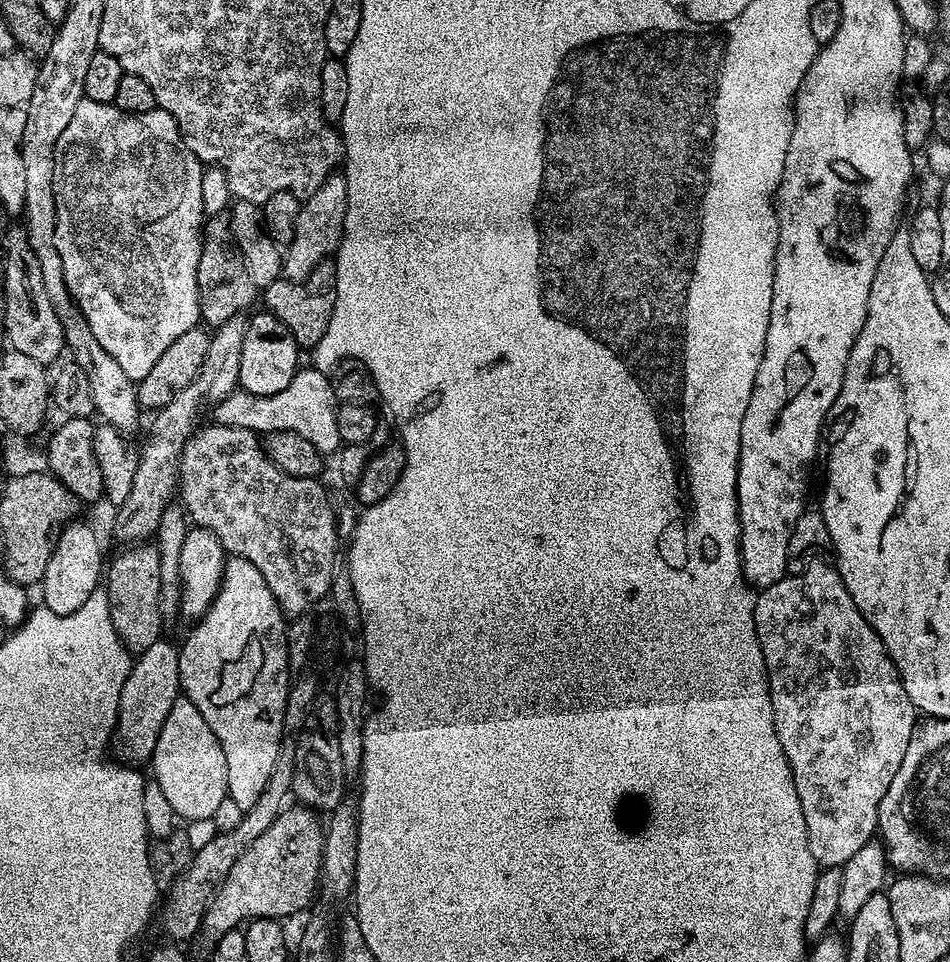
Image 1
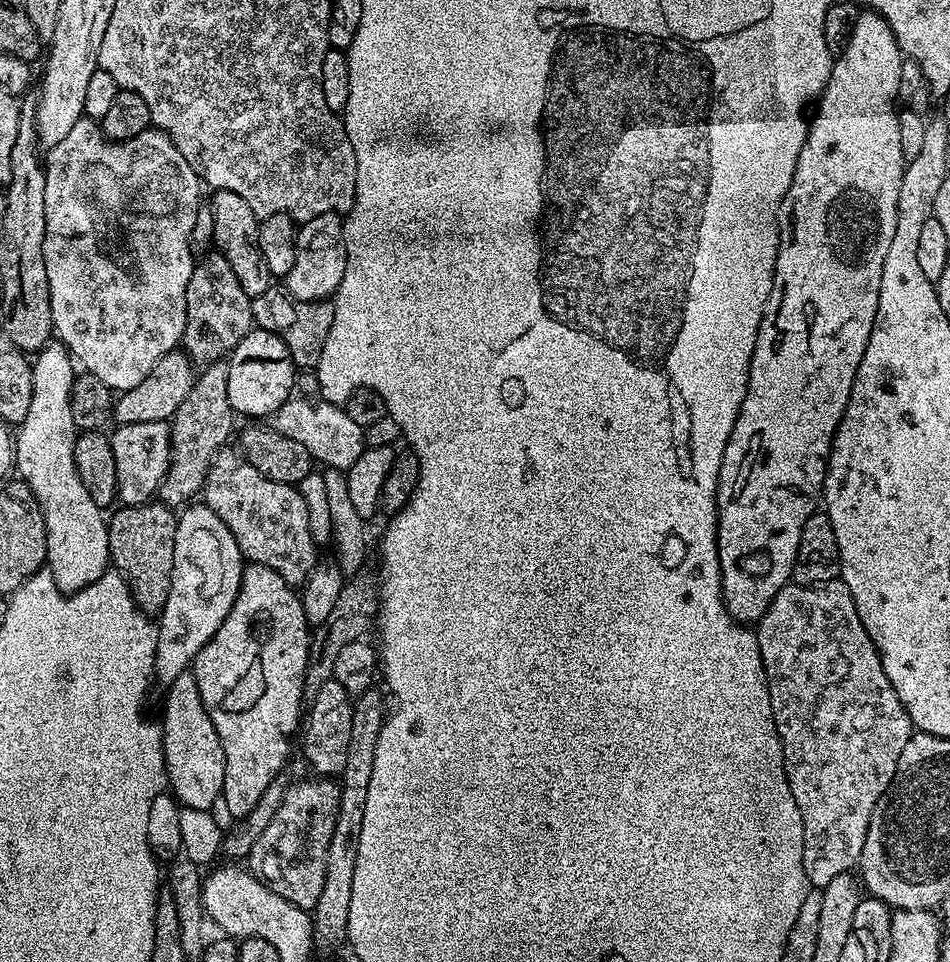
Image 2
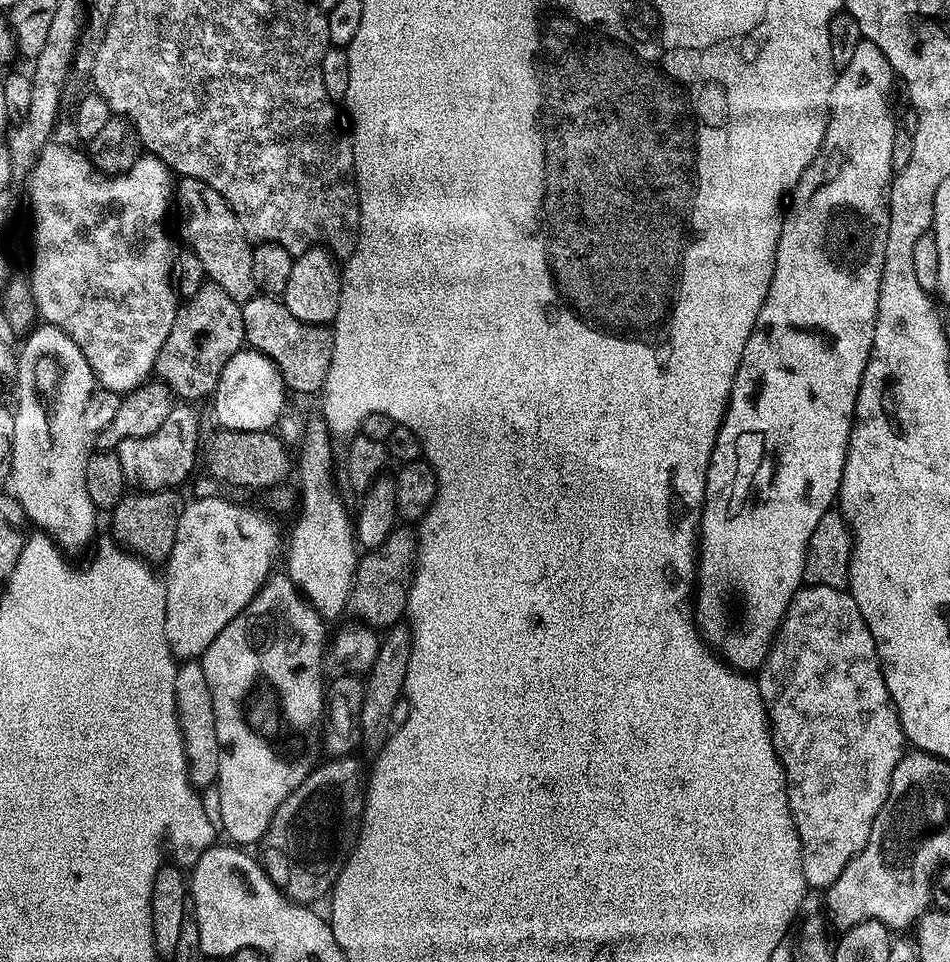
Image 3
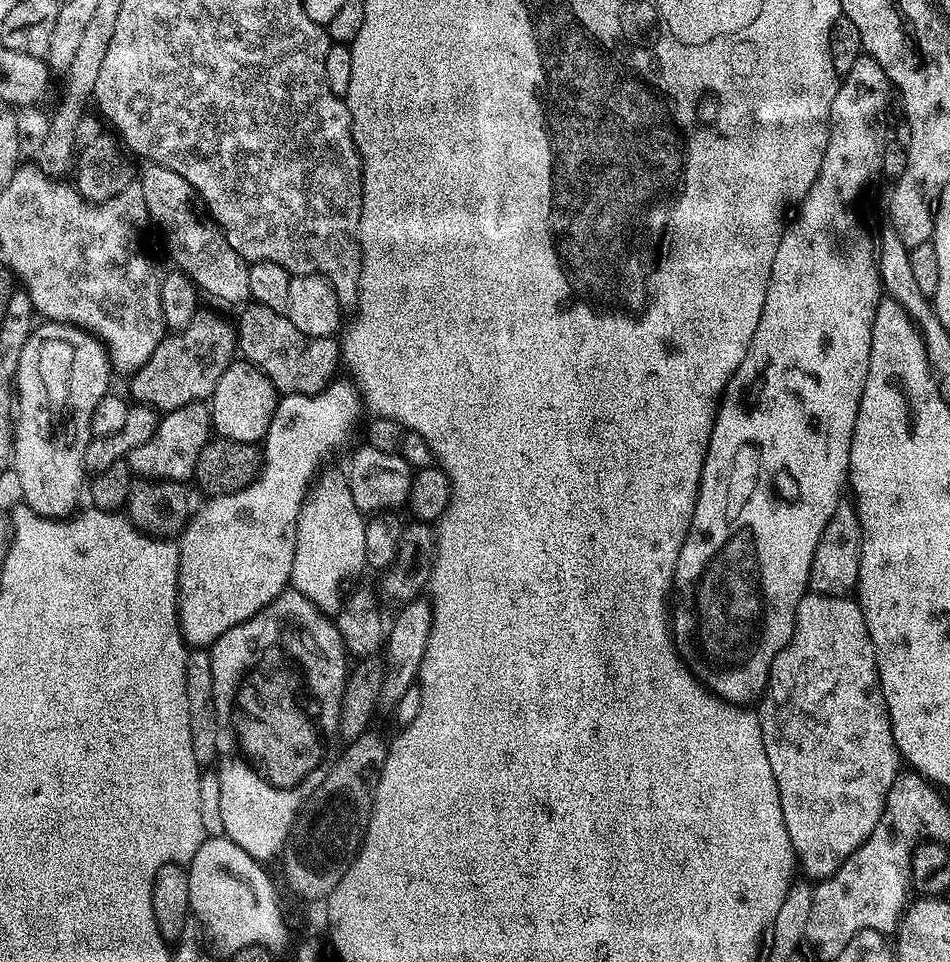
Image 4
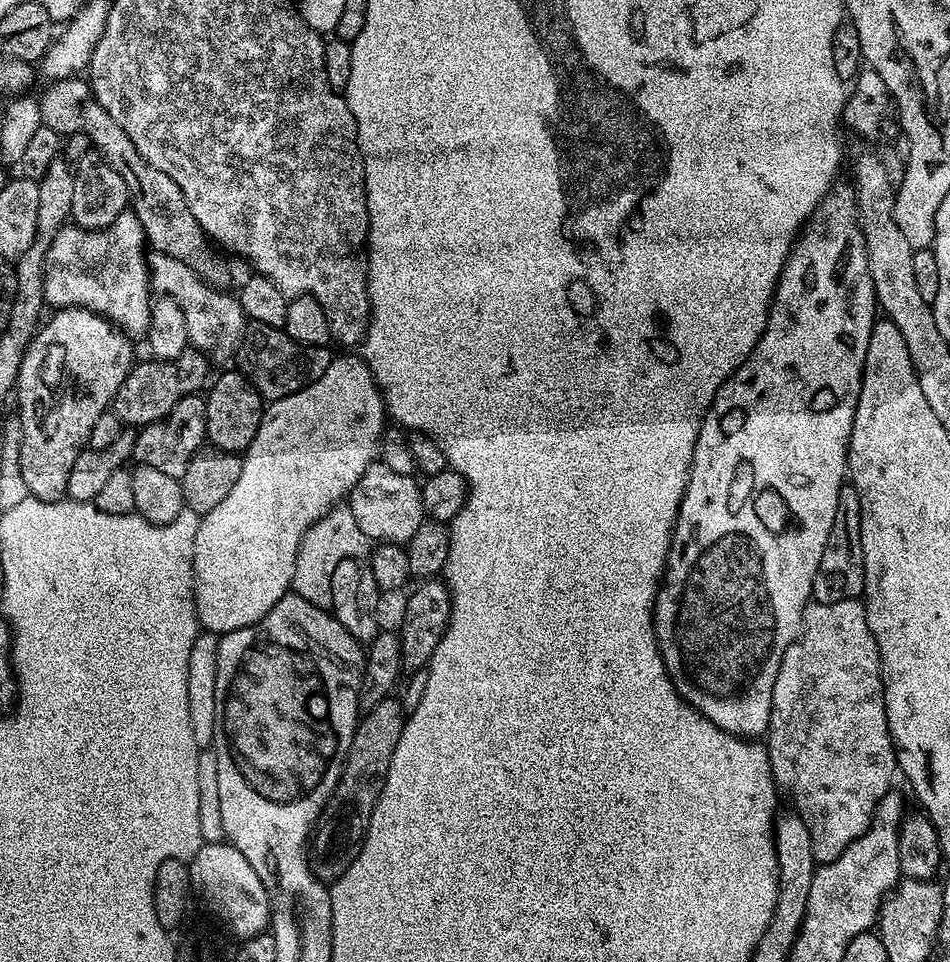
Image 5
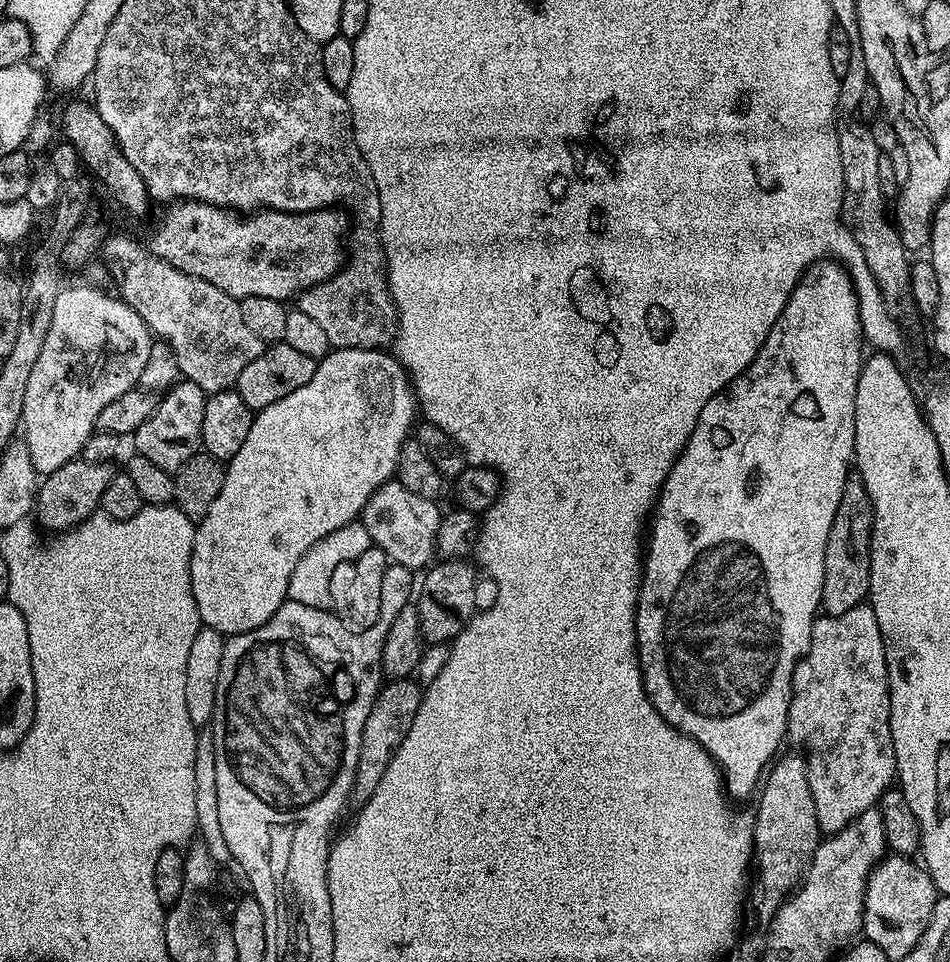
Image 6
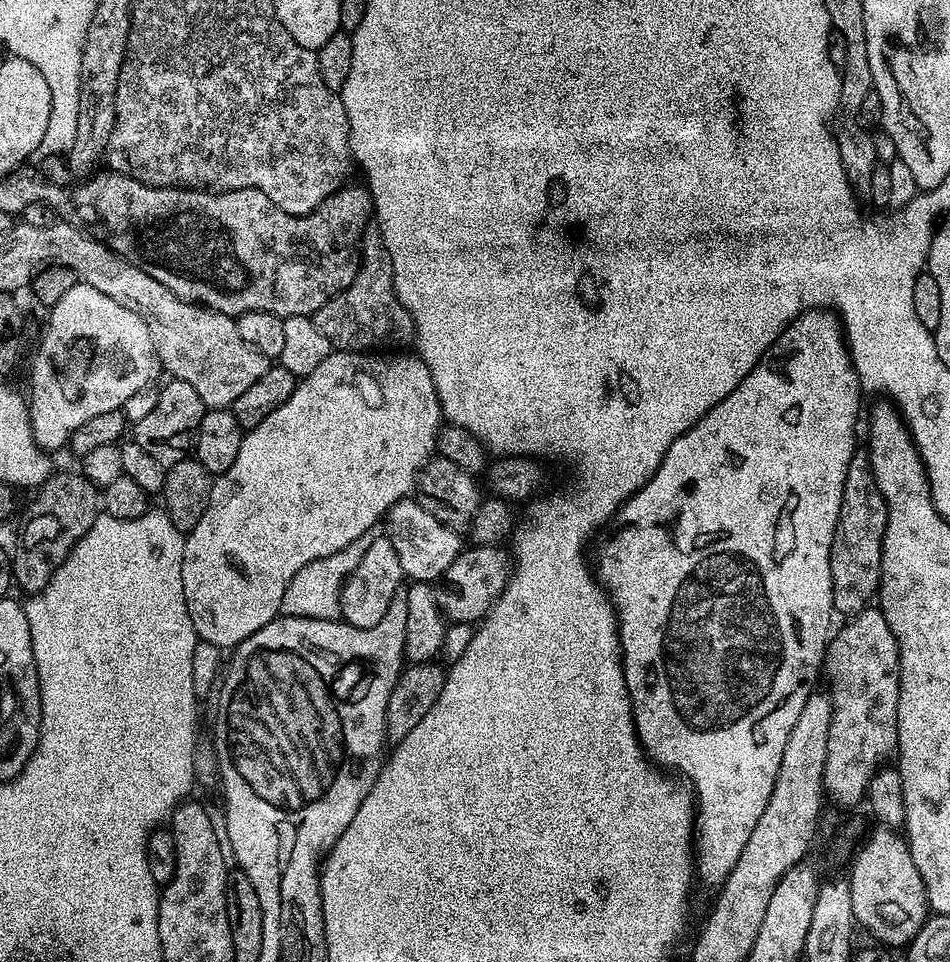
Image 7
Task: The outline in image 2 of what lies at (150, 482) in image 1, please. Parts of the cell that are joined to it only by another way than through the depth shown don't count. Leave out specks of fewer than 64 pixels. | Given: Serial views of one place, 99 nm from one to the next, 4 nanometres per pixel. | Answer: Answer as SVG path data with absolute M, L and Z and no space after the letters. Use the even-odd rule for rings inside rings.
M217 361L203 369L190 386L190 394L178 406L170 421L172 430L172 461L164 481L160 483L159 503L176 510L201 495L204 480L212 466L212 459L229 443L235 413L229 404L229 372L225 361ZM196 496L196 497L195 497ZM188 500L188 501L187 501ZM180 504L180 505L179 505Z

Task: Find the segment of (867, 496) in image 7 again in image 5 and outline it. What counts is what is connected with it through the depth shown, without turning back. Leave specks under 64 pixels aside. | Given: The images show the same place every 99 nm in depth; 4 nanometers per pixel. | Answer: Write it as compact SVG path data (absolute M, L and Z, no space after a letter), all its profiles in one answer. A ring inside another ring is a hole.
M850 482L840 487L838 510L834 510L834 526L826 538L826 550L822 550L822 562L814 574L812 600L815 602L846 602L860 600L864 594L864 559L862 558L862 514L858 490Z

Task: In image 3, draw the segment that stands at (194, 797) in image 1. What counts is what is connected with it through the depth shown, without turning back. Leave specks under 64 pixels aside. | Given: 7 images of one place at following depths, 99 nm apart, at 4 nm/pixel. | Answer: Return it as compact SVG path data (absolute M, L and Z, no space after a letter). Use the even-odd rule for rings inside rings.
M183 661L176 669L174 680L176 715L180 722L184 750L190 765L190 779L200 790L211 787L217 778L220 765L220 747L216 736L216 719L213 714L213 699L206 684L205 671L199 661Z

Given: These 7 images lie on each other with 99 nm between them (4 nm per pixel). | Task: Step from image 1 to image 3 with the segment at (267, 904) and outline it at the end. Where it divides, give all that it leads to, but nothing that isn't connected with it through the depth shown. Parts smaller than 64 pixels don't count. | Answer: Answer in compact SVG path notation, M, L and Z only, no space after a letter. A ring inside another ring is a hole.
M332 758L327 761L329 764L324 764L321 768L320 765L313 767L312 771L309 772L308 777L306 777L306 779L282 802L282 806L278 806L278 810L272 815L272 821L264 835L262 841L262 849L264 848L262 867L264 872L272 879L272 885L275 886L275 888L280 889L288 899L294 900L298 904L312 906L317 903L315 900L320 900L323 896L325 899L325 897L331 893L332 886L340 877L340 870L343 868L344 861L358 835L357 829L359 829L360 817L364 811L365 793L362 791L362 776L360 780L360 764L358 761L352 759L353 758Z

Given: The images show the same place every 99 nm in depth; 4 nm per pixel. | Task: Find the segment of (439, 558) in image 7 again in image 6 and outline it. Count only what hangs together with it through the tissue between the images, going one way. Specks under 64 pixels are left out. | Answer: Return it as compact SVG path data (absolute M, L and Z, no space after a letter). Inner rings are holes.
M393 478L370 497L358 520L364 525L364 536L372 539L369 541L381 548L393 565L404 570L424 570L433 563L436 556L436 535L442 515L440 506L433 500L414 494L414 490L406 490L406 486Z

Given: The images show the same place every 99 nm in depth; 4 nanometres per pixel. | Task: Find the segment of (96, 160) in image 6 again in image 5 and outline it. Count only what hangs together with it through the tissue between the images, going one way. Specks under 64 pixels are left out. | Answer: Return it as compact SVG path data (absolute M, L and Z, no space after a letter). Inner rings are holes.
M71 76L65 80L53 80L47 87L48 89L42 94L39 93L38 96L41 125L59 132L64 138L70 134L86 134L86 138L90 138L93 149L100 153L101 158L122 174L128 187L130 211L136 215L138 222L142 222L147 247L153 252L161 252L170 258L178 258L178 262L190 266L190 270L194 270L194 274L198 274L206 283L213 284L215 288L227 289L229 287L228 268L216 257L215 250L217 251L217 249L210 243L208 233L202 230L202 226L196 221L194 214L190 214L190 206L186 206L186 198L180 188L173 180L166 178L166 174L162 174L162 170L154 170L154 166L150 166L150 162L146 162L146 158L142 158L142 154L138 154L138 150L134 146L134 142L130 142L126 130L122 130L122 126L118 126L118 122L114 122L114 118L110 118L110 114L106 114L106 110L96 101L91 83L80 76Z

